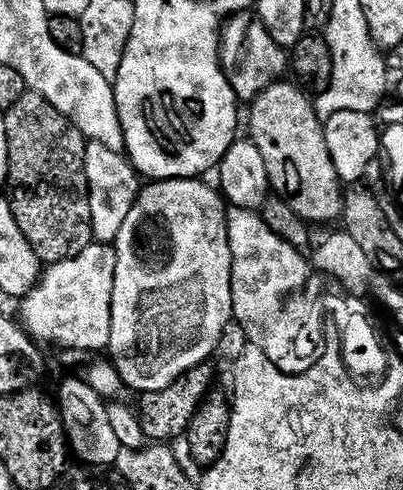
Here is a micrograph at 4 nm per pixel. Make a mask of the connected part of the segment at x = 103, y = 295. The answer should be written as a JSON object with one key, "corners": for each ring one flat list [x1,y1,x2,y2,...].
{"corners":[[93,244,77,258,51,263,19,303,23,329,33,339,57,342,60,348,107,351,112,331,115,275,116,254,108,254,108,244]]}

